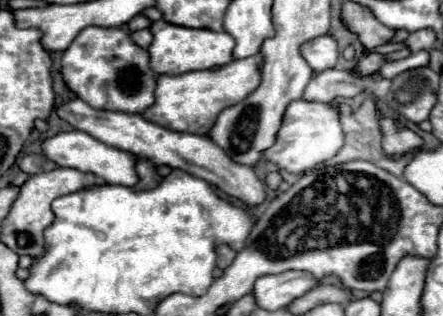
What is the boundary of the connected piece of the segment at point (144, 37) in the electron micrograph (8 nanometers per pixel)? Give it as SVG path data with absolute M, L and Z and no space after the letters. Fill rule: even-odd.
M143 29L143 31L135 31L135 33L131 33L131 39L133 39L139 47L147 49L147 47L151 45L151 41L153 41L153 35L151 35L149 29Z

